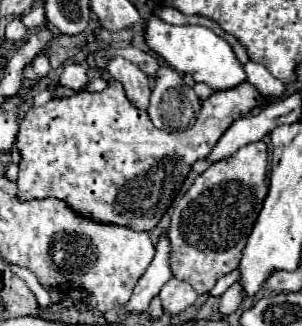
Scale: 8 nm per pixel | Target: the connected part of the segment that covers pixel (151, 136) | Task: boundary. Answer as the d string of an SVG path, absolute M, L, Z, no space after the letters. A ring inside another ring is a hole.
M112 78L100 92L78 92L70 98L52 98L44 106L32 106L20 122L16 138L16 148L22 152L22 162L18 164L18 196L22 196L22 200L54 196L78 208L82 216L94 216L94 220L106 220L108 224L122 224L134 230L152 230L180 192L190 166L214 148L218 136L222 136L234 120L264 102L266 98L250 82L242 82L234 88L214 92L204 100L192 128L184 132L162 132L150 122L146 112L134 108L130 100L126 100L122 84Z

